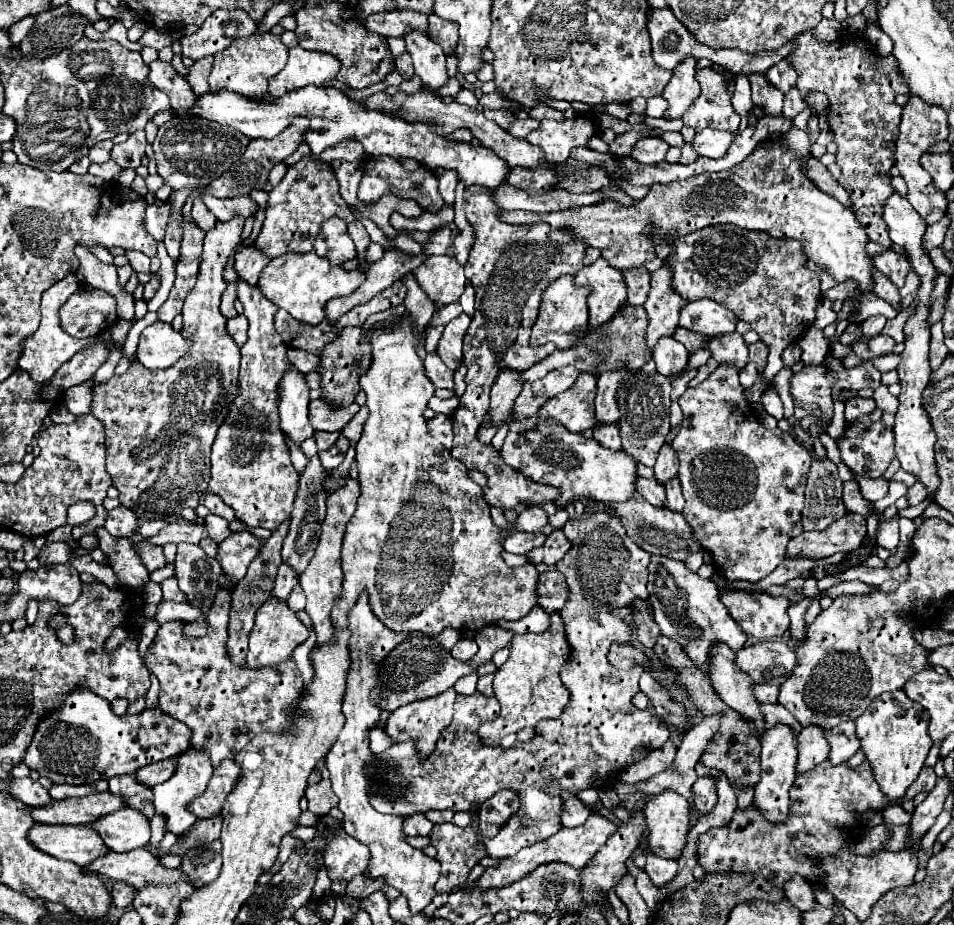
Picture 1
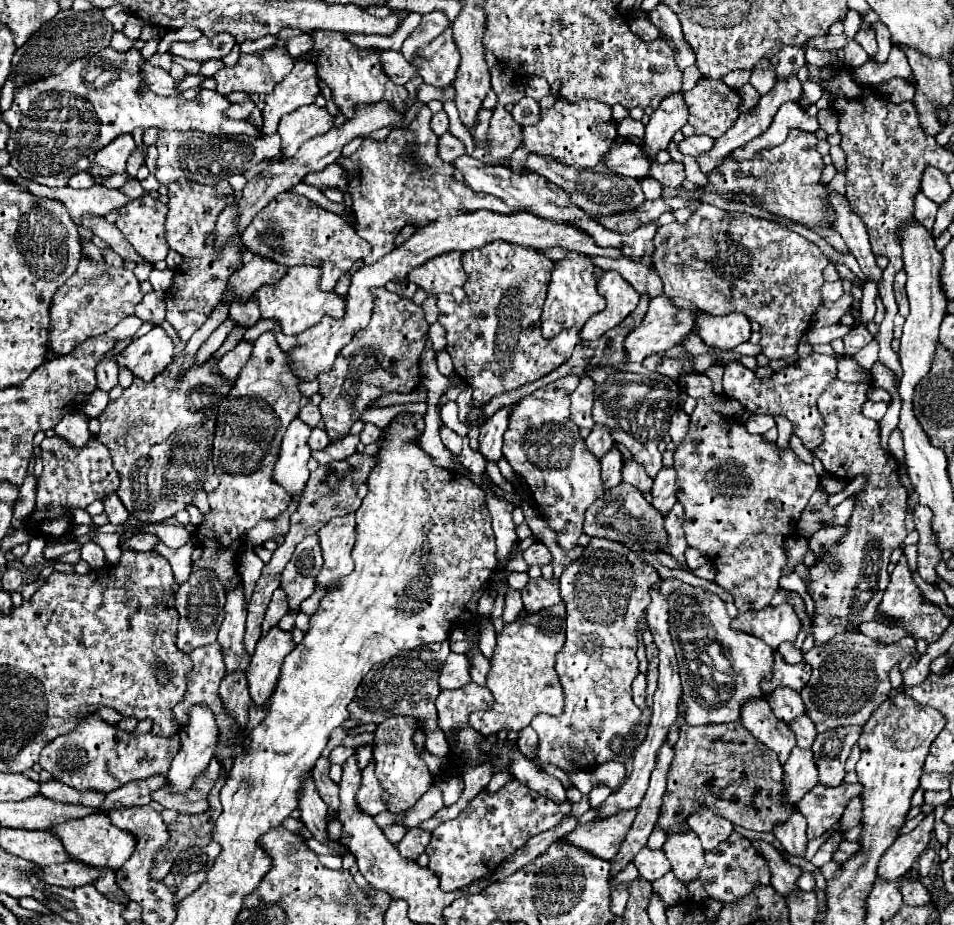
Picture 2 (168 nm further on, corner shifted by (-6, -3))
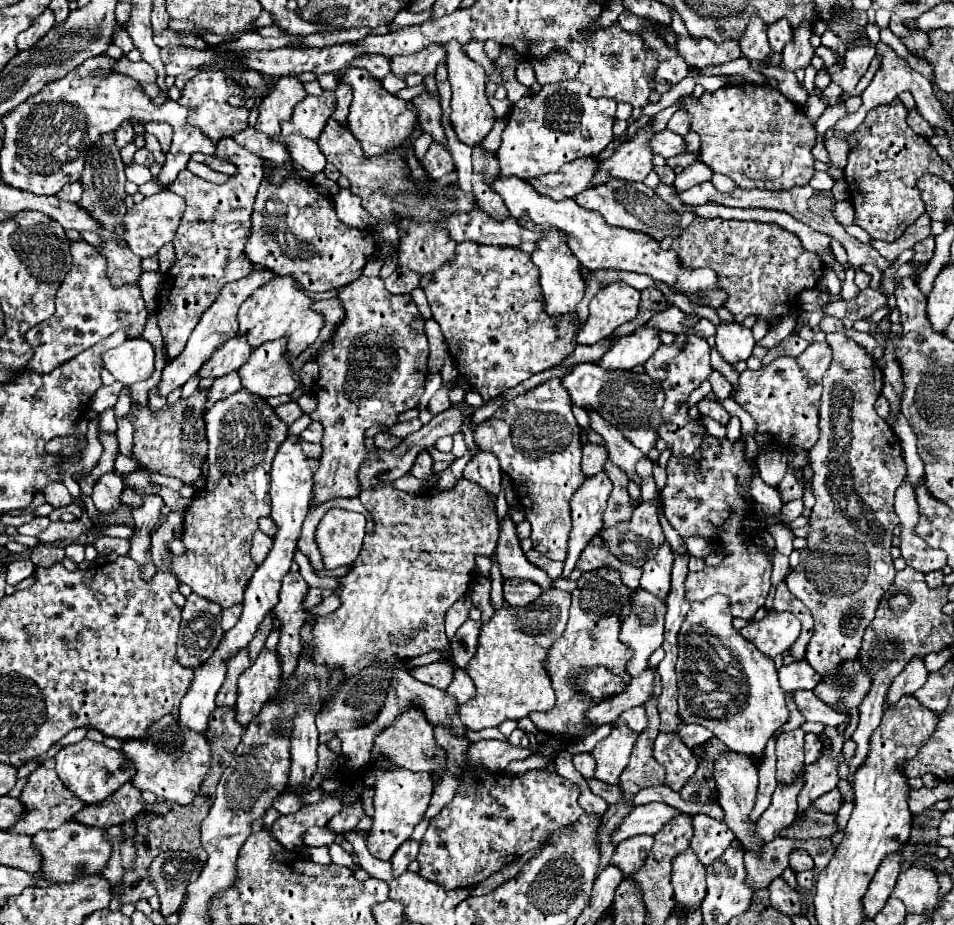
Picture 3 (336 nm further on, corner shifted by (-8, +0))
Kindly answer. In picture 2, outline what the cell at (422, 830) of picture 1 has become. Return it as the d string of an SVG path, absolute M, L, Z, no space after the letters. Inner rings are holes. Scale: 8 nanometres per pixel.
M415 827L415 829L409 829L407 831L407 835L397 845L397 849L399 849L399 853L403 857L417 859L425 851L425 847L429 845L429 841L431 841L431 831L425 831L425 829Z

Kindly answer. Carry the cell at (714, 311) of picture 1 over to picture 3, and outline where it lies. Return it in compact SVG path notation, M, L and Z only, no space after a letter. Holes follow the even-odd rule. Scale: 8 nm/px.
M733 322L721 324L715 334L717 352L727 364L735 364L739 360L747 360L755 348L755 338L749 328Z

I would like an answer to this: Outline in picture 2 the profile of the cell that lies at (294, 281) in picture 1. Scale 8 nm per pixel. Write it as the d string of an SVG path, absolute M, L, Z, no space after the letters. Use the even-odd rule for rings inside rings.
M295 265L287 269L287 275L279 279L275 285L263 285L259 293L255 293L261 317L263 319L277 319L281 323L281 331L285 335L299 335L301 331L317 325L325 313L339 319L345 313L345 297L337 295L335 291L321 291L319 289L319 269L313 265Z

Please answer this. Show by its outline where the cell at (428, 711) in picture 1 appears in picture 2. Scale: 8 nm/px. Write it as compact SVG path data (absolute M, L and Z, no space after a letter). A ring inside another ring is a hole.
M399 715L389 717L375 731L373 759L375 759L375 775L379 783L387 791L387 807L391 813L401 813L417 803L417 799L431 787L433 777L427 773L427 765L423 765L423 757L419 757L419 749L415 749L411 737L417 733L419 725L415 717Z

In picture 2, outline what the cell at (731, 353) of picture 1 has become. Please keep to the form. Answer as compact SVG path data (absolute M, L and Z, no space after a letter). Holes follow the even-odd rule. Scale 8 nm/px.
M811 353L807 359L797 359L789 369L775 373L767 381L759 381L755 373L743 367L739 361L731 361L725 365L723 387L725 395L731 399L739 399L751 413L767 413L767 415L785 415L793 423L793 433L803 441L807 449L817 449L819 439L823 437L823 417L819 417L817 397L837 375L837 359L829 355Z

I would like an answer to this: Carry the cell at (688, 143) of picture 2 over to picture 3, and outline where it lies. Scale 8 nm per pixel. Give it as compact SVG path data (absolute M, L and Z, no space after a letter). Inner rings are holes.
M663 130L663 132L653 134L653 138L649 140L649 148L653 150L653 154L663 156L663 158L671 158L671 156L685 152L683 138L671 130Z

